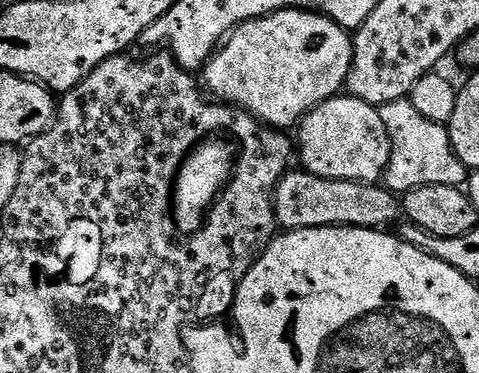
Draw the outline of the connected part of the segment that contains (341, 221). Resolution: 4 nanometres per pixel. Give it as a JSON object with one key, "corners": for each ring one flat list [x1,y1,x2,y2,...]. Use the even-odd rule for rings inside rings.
{"corners":[[304,168,290,169,279,180,273,197,273,216,282,231,358,226,368,230,389,228,403,214,403,202,392,190,372,182,348,182,310,174]]}

